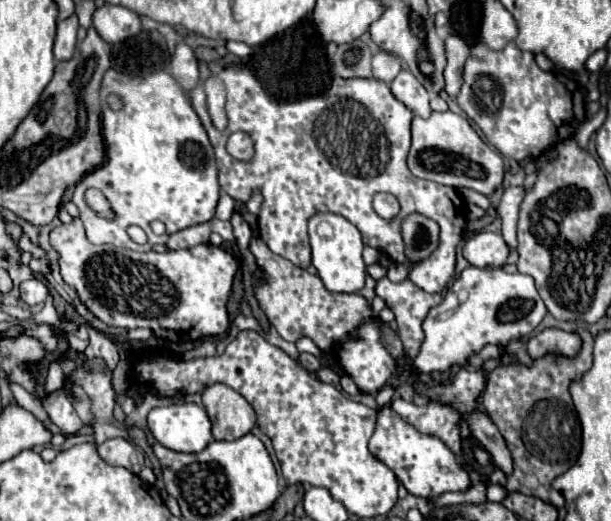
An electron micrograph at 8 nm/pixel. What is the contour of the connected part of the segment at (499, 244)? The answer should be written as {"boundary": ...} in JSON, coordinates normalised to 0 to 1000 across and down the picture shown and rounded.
{"boundary":[[[784,445],[761,464],[758,491],[781,514],[820,514],[830,503],[833,472],[820,449]]]}

